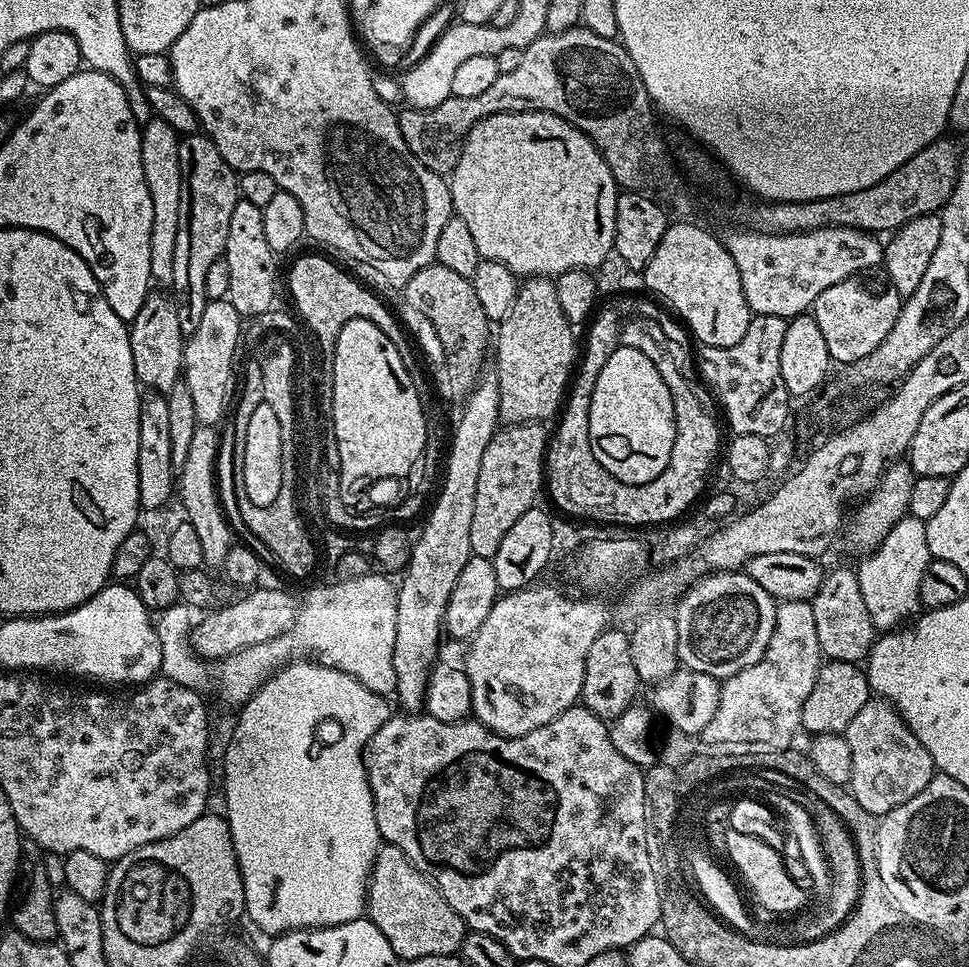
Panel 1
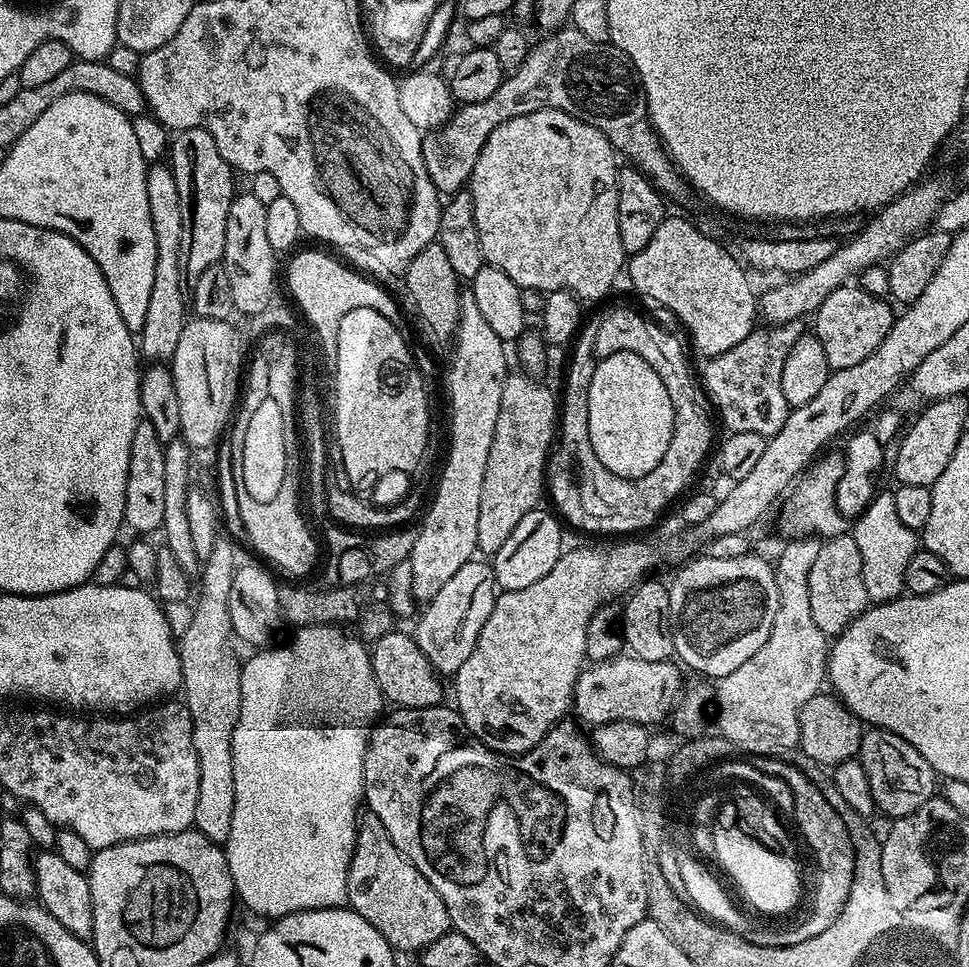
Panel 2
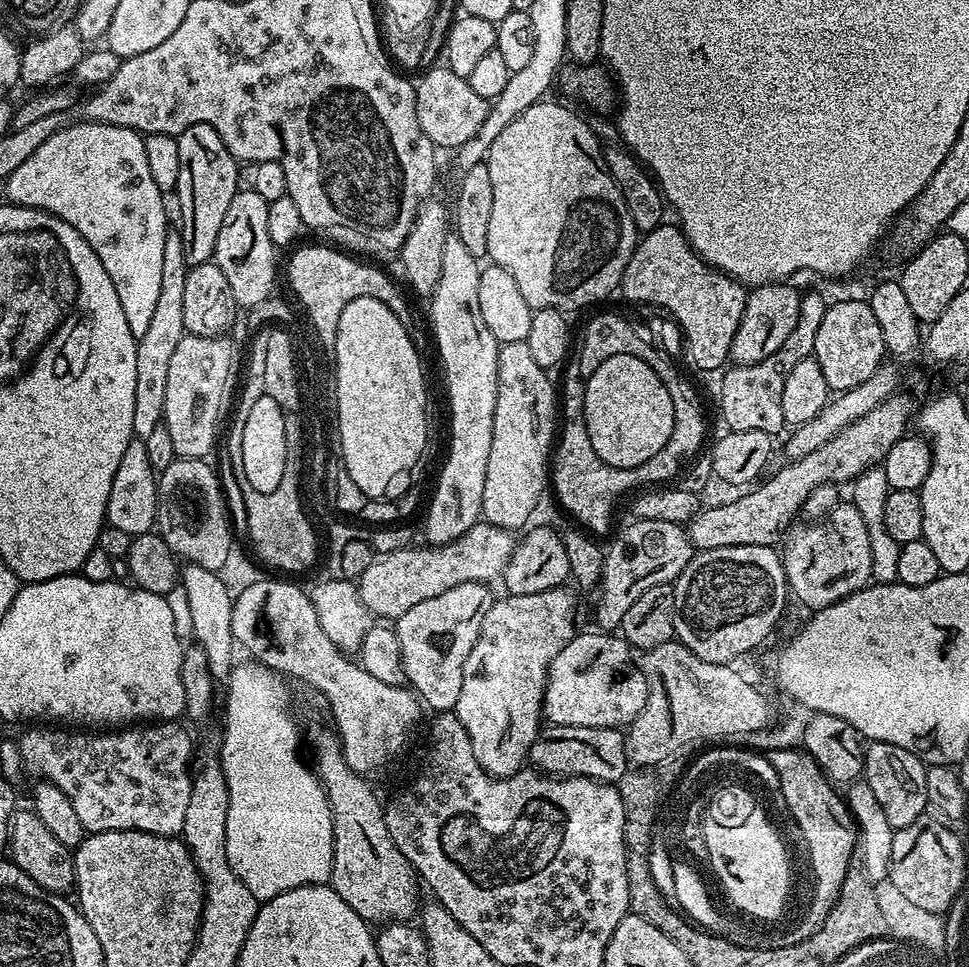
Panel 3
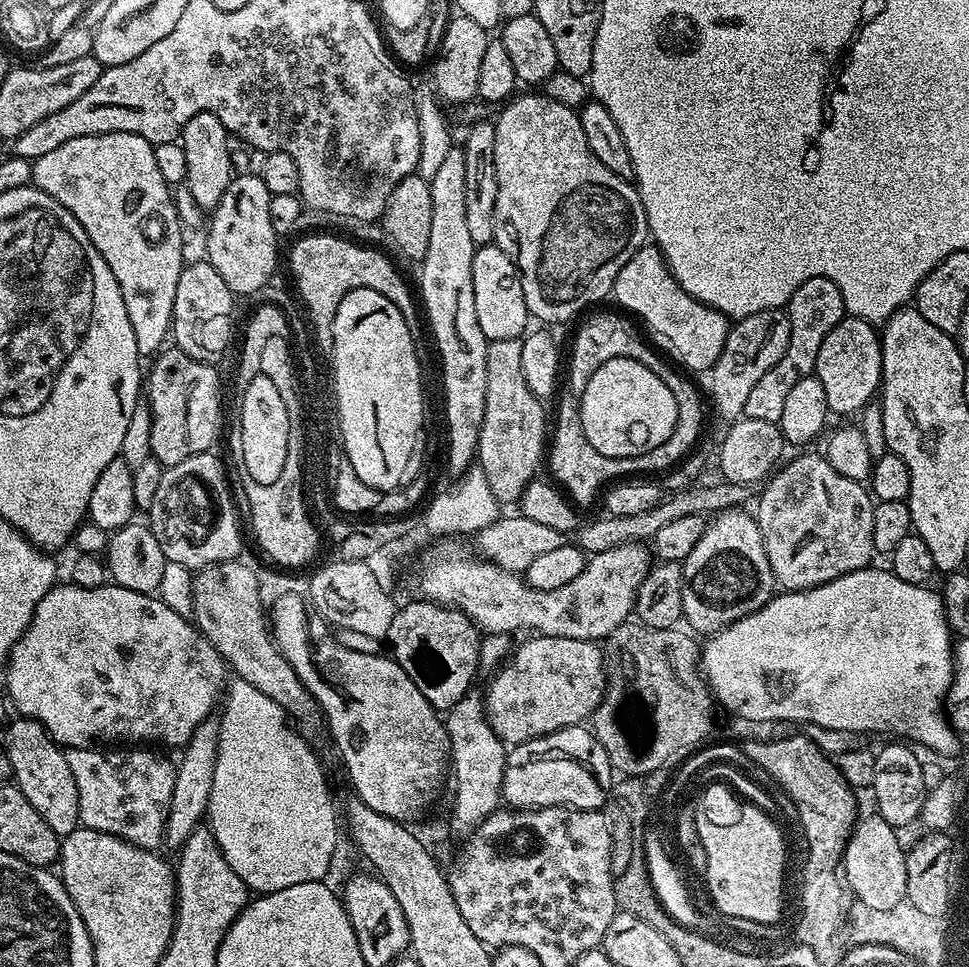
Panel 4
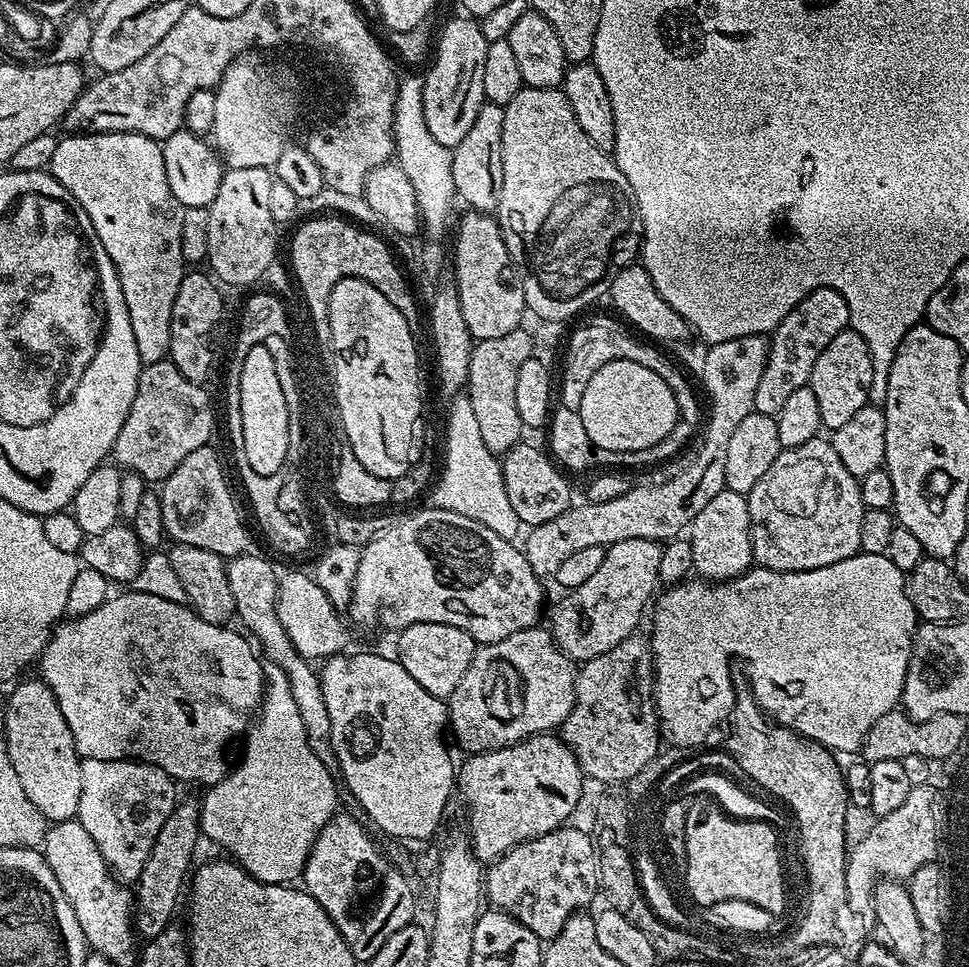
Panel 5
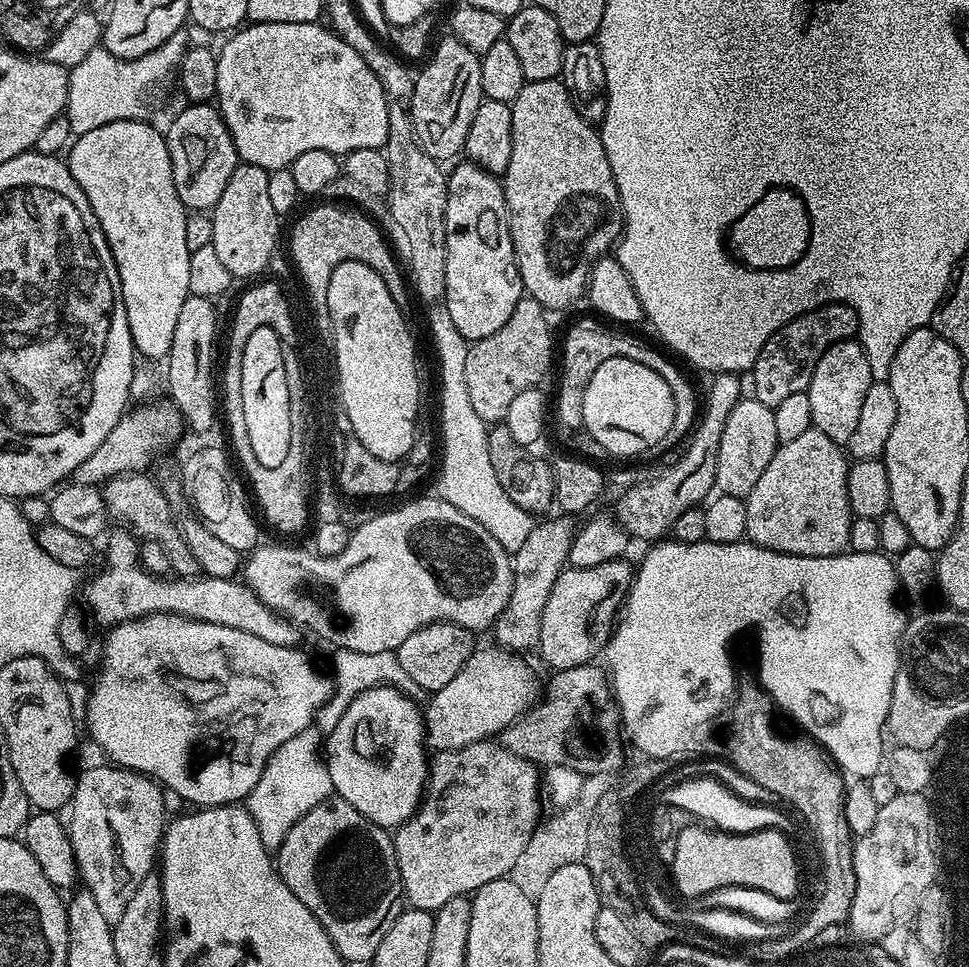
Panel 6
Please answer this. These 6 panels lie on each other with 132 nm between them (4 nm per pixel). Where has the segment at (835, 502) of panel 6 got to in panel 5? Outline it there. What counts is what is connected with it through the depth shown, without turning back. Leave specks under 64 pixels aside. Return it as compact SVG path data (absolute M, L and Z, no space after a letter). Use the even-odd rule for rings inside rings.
M817 438L781 450L774 466L762 474L762 482L747 494L752 527L752 559L759 567L775 572L805 572L822 566L834 566L842 558L850 558L860 551L862 542L862 514L864 503L860 481L842 466L831 439Z

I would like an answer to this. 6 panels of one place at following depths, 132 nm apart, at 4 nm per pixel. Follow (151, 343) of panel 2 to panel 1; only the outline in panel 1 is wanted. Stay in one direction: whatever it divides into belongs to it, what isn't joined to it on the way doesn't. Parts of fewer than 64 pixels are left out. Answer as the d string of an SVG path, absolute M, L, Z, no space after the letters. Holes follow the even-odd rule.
M153 117L141 129L143 173L153 203L153 221L150 226L150 274L158 285L171 285L174 278L174 243L178 232L178 214L181 206L180 136L166 122Z

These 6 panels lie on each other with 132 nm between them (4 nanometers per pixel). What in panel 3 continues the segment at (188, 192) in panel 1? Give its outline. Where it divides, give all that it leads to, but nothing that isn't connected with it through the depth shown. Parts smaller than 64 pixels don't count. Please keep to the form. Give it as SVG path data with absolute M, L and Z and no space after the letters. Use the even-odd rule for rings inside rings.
M195 124L178 138L178 182L176 194L182 206L182 220L178 225L188 265L206 264L215 257L218 230L230 210L240 180L238 161L226 150L222 138L209 124Z

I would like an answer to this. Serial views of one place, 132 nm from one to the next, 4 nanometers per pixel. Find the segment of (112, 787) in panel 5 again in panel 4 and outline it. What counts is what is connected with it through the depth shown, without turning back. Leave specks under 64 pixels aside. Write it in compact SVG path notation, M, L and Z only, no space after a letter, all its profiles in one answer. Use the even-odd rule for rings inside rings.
M124 746L121 752L108 752L112 750L101 750L99 747L91 748L69 748L65 751L66 762L70 762L70 774L74 774L74 782L78 786L78 802L80 803L80 822L83 827L93 828L106 834L121 836L123 840L128 840L131 844L136 844L140 848L151 848L153 850L161 847L164 839L164 823L170 810L170 794L174 794L174 778L176 777L176 765L170 759L159 756L156 752L147 752L144 746Z

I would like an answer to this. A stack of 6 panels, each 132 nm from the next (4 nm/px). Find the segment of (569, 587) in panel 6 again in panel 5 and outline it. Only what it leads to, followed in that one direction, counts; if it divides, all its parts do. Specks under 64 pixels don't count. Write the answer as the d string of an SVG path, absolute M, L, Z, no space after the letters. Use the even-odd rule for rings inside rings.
M622 538L622 542L614 542L604 549L604 557L598 571L592 577L586 578L582 586L571 589L565 595L568 597L552 612L552 639L567 654L569 660L583 662L607 657L608 652L614 650L614 646L621 644L627 636L633 635L639 629L636 627L644 616L644 607L647 606L652 591L658 588L663 553L661 541L646 538Z

